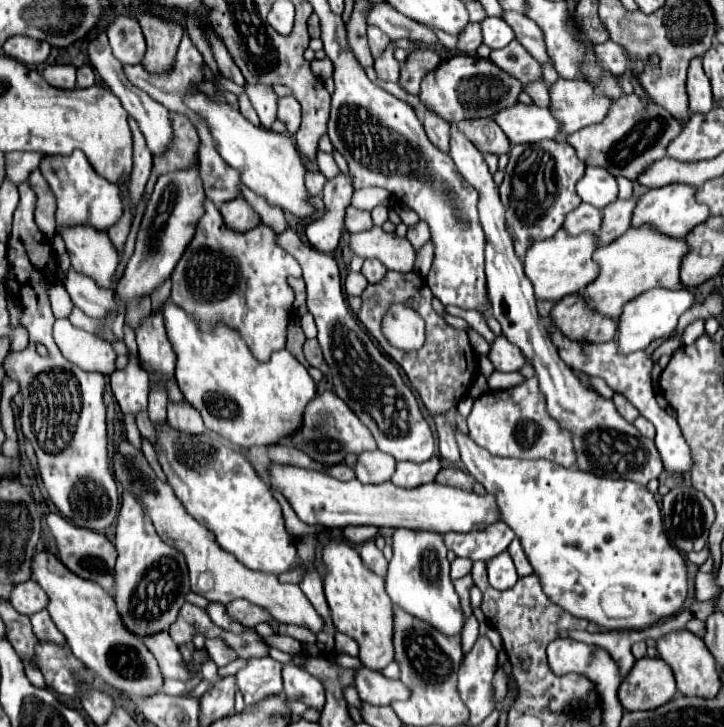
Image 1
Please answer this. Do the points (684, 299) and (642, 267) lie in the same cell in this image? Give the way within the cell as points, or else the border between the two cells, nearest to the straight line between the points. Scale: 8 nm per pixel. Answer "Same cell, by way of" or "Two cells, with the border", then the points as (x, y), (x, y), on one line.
Two cells, with the border (618, 318), (622, 315), (626, 303), (637, 299), (640, 295), (645, 294), (646, 291), (654, 290), (655, 288), (671, 290), (685, 288)

